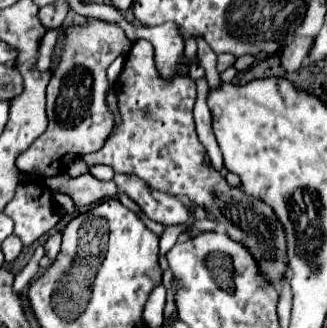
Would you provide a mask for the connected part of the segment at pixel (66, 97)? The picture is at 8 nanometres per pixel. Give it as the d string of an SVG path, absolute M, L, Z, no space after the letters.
M90 18L84 24L72 24L64 30L64 46L60 52L60 60L58 66L52 74L52 80L48 84L48 128L46 132L34 140L34 144L24 150L18 158L16 158L16 166L20 172L28 172L28 174L38 174L48 178L48 166L56 166L56 170L64 172L68 168L70 162L74 162L76 158L82 158L84 154L96 152L104 146L108 134L112 132L114 126L114 114L106 104L106 96L110 90L110 82L106 78L106 68L118 58L128 54L132 48L132 42L128 40L128 36L124 34L124 30L118 24L110 24L98 18Z

